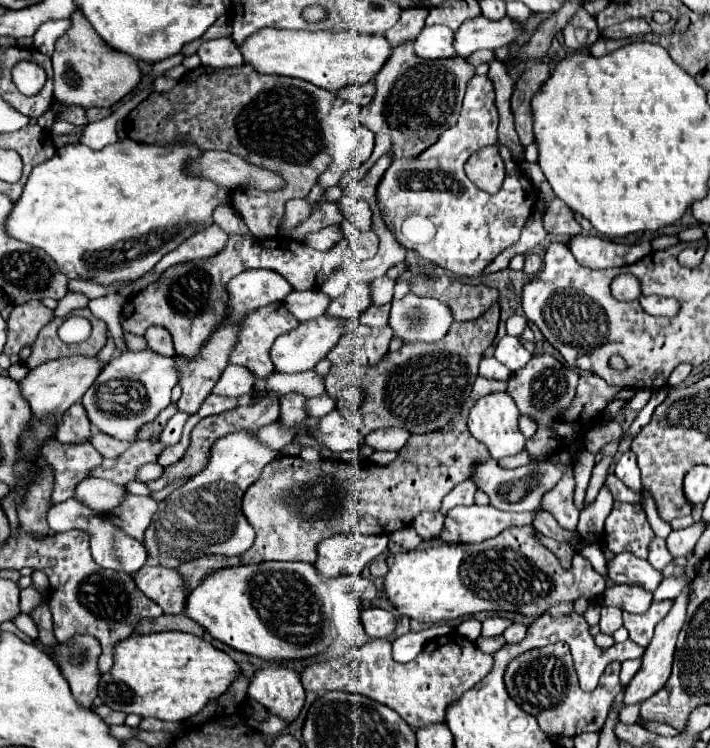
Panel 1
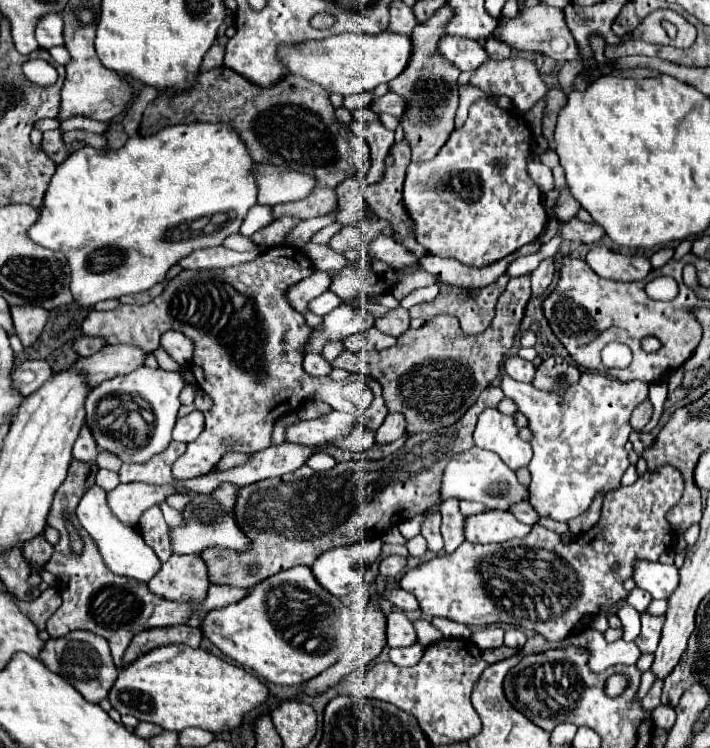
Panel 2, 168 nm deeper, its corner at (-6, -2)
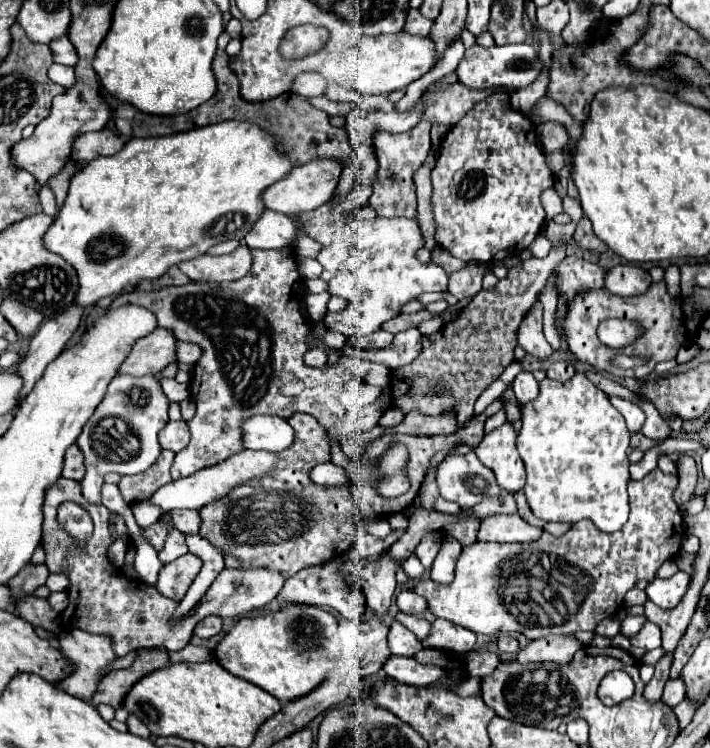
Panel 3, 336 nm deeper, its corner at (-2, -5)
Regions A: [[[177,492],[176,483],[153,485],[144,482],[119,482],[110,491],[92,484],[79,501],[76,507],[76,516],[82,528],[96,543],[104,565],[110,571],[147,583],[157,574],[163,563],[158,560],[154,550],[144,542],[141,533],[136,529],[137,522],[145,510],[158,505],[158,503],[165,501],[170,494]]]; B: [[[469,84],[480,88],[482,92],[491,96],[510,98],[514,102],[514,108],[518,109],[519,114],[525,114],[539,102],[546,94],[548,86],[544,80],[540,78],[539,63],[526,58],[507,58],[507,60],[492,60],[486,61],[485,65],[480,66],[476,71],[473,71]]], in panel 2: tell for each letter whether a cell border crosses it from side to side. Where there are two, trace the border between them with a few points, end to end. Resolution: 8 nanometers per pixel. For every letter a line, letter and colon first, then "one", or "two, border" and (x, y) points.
A: two, border (107, 491), (105, 498), (111, 511), (124, 523), (135, 528)
B: one

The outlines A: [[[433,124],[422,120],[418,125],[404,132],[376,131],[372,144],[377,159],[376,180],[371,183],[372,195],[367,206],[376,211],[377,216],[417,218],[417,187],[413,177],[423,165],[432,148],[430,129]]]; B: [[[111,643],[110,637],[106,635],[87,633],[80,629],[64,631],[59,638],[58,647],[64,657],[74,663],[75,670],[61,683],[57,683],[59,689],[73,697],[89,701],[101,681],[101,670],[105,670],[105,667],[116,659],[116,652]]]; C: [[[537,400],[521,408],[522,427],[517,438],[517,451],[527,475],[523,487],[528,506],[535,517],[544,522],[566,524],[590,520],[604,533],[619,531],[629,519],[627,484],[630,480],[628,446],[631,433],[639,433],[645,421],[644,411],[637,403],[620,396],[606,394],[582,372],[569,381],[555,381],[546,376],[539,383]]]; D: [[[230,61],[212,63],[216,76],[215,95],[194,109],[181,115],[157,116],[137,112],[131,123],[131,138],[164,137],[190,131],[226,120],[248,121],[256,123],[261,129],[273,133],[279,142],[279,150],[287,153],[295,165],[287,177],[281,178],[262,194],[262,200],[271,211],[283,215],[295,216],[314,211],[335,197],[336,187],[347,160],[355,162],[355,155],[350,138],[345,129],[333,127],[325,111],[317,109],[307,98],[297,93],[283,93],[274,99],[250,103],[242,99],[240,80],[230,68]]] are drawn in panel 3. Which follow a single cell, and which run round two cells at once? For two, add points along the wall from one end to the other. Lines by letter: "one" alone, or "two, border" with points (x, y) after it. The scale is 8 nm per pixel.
A: one
B: one
C: two, border (607, 394), (607, 399), (622, 415), (626, 428), (631, 432)
D: two, border (342, 164), (335, 157), (320, 157), (295, 166)

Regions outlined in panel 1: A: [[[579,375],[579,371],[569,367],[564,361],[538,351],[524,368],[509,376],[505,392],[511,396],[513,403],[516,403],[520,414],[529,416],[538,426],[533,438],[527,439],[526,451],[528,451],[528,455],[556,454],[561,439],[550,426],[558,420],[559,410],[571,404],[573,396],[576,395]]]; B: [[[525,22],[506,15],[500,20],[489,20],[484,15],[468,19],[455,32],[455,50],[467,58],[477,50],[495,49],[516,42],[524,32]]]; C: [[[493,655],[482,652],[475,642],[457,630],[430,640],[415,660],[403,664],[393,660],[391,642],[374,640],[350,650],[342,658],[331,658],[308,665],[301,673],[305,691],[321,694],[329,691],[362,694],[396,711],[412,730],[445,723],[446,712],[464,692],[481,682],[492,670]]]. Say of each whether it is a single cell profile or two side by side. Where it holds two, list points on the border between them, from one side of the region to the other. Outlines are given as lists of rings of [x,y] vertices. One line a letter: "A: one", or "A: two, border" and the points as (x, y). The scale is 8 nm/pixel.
A: one
B: one
C: one

